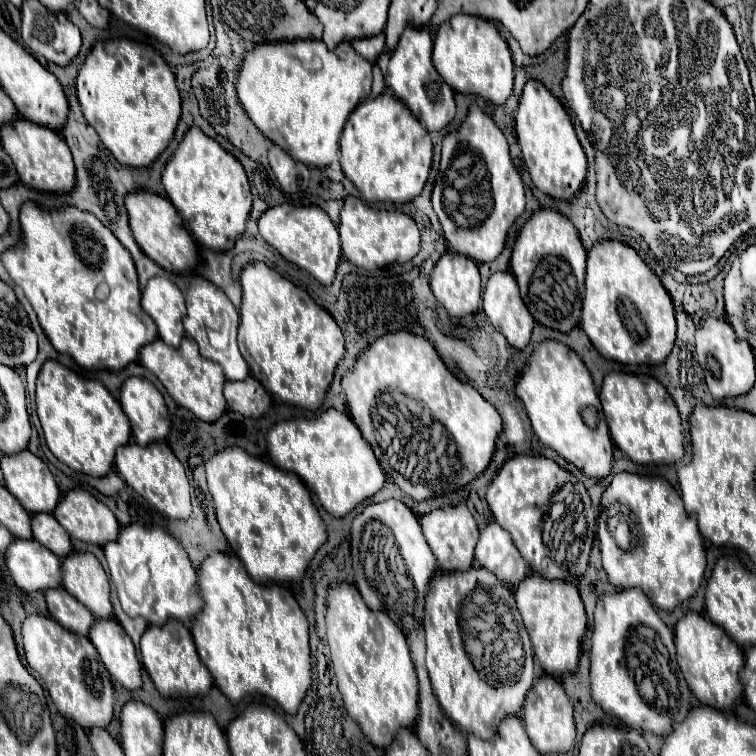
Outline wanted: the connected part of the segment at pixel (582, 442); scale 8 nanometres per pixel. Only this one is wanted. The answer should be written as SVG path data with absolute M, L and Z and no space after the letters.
M556 340L542 342L516 384L516 396L522 400L532 430L542 444L556 450L586 476L604 478L610 474L614 446L608 434L608 424L592 376L574 350Z

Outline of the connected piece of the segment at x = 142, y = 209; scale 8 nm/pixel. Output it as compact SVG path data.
M138 190L126 196L126 210L128 210L132 234L138 246L158 266L164 266L164 270L174 272L174 274L184 274L198 266L198 244L186 230L178 210L166 198L146 192L146 190Z

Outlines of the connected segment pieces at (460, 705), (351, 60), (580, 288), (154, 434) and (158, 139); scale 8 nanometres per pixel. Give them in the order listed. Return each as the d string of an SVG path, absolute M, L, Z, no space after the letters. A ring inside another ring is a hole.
M488 570L444 572L430 580L426 594L426 668L434 694L444 714L464 732L488 740L488 728L498 726L506 716L516 716L534 682L534 654L512 592Z
M294 40L294 42L276 42L276 44L258 44L254 46L238 72L236 92L240 104L244 106L250 120L256 128L270 138L282 150L288 150L292 158L306 166L324 168L338 160L338 138L344 128L348 114L356 104L366 96L364 78L370 76L372 64L364 60L350 42L336 46L336 54L326 48L322 40Z
M540 208L530 216L516 238L510 272L514 274L520 286L520 296L536 322L560 332L570 332L578 326L582 316L586 250L574 224L564 214Z
M128 378L120 390L120 404L132 424L136 444L162 442L170 434L170 414L162 394L146 378Z
M138 42L94 44L78 72L76 94L84 118L124 166L150 166L166 150L180 118L180 94L172 70L156 50Z

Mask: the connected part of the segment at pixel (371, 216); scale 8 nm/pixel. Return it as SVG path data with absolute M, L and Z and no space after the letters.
M348 196L344 200L344 206L340 212L338 234L340 234L344 256L354 266L364 268L364 270L382 268L394 262L396 264L410 262L420 250L420 230L408 214L400 210L380 210L378 212L376 208L370 208L366 202L362 202L356 196Z

